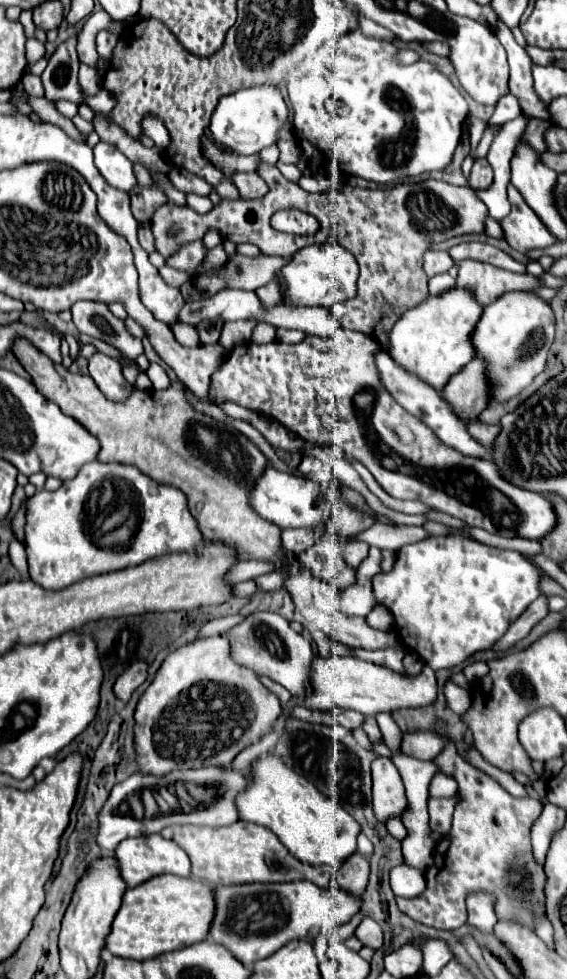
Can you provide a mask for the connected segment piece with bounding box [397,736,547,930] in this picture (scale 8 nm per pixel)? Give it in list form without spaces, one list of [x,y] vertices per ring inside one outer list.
[[[441,736],[441,738],[443,738],[445,746],[443,746],[441,754],[437,754],[433,758],[433,764],[437,764],[439,772],[453,776],[459,784],[459,792],[457,792],[459,802],[455,804],[453,826],[451,826],[449,834],[443,836],[443,840],[435,842],[433,864],[429,866],[429,870],[425,870],[427,888],[423,890],[423,894],[419,894],[415,898],[397,898],[397,906],[403,914],[407,914],[409,918],[413,918],[425,926],[433,926],[437,930],[457,930],[467,922],[467,906],[465,906],[467,896],[473,892],[487,892],[493,896],[493,908],[495,908],[495,914],[499,920],[515,920],[523,926],[527,926],[529,930],[535,930],[535,918],[547,916],[547,910],[545,910],[547,876],[545,876],[543,866],[535,862],[531,840],[529,840],[529,830],[531,830],[531,824],[541,814],[543,804],[531,796],[521,798],[521,800],[511,796],[495,778],[487,776],[479,768],[473,768],[469,762],[465,762],[457,754],[457,748],[449,738],[445,738],[445,736]]]

